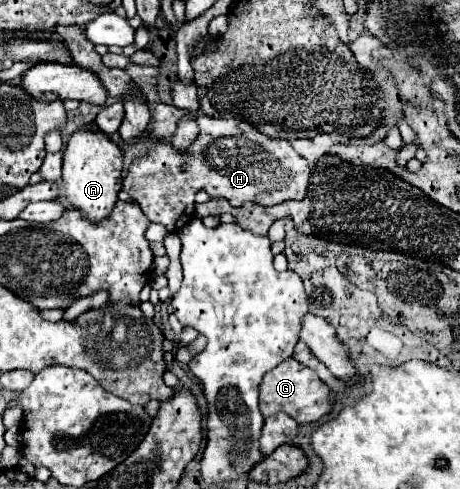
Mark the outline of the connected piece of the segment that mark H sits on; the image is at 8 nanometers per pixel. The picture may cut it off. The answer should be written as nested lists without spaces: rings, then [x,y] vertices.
[[[197,118],[199,138],[187,154],[179,154],[169,142],[159,142],[149,150],[147,158],[131,164],[123,190],[135,200],[151,222],[163,224],[169,232],[179,232],[195,216],[195,194],[211,188],[211,198],[225,198],[231,206],[255,202],[275,206],[285,202],[285,184],[305,174],[311,176],[313,166],[295,152],[291,142],[269,138],[243,120]]]

